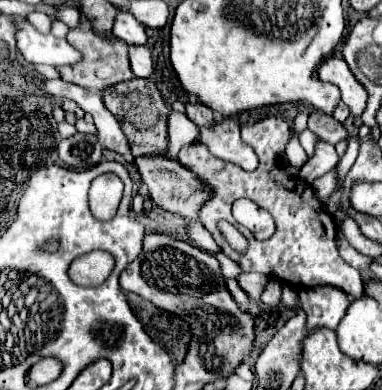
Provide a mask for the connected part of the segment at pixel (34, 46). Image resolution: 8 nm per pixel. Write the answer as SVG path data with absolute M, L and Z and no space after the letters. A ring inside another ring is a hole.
M27 20L19 24L17 48L31 64L47 64L59 68L65 64L77 64L81 60L81 52L75 50L65 38L41 34Z

